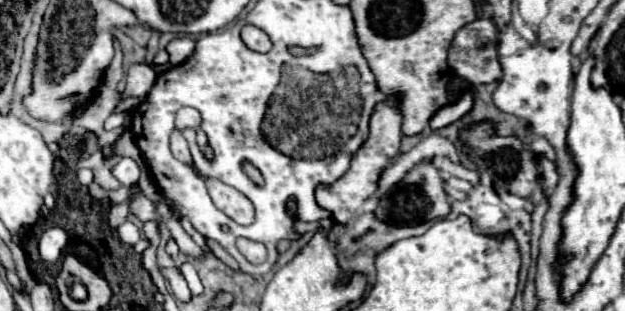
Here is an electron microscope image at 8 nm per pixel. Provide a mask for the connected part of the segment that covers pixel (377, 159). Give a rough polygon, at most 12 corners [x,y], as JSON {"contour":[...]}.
{"contour":[[396,99],[380,101],[348,173],[316,189],[338,223],[376,191],[400,151]]}

